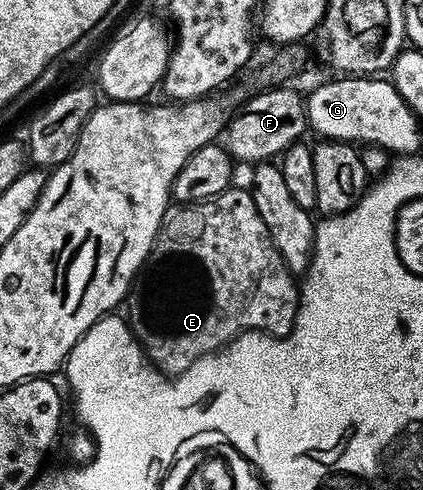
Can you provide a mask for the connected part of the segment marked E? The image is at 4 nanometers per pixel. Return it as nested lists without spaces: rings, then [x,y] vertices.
[[[230,186],[224,192],[220,192],[217,196],[210,196],[207,200],[177,202],[166,208],[157,231],[157,237],[153,243],[151,262],[147,262],[142,266],[140,272],[137,273],[136,280],[133,281],[132,288],[129,290],[127,323],[133,329],[133,334],[142,348],[145,349],[146,356],[166,374],[186,372],[191,366],[191,362],[195,362],[208,352],[216,352],[218,348],[228,344],[229,341],[234,340],[243,332],[268,332],[270,336],[286,336],[293,328],[299,303],[298,281],[289,271],[285,260],[273,244],[273,240],[268,234],[267,226],[264,225],[263,218],[260,217],[259,210],[256,209],[252,191],[245,189],[244,192],[243,189],[237,187]]]

